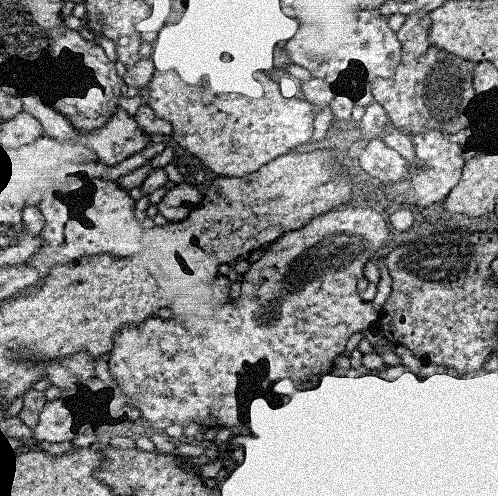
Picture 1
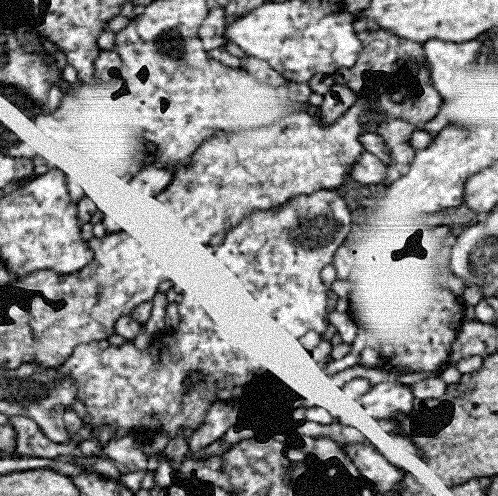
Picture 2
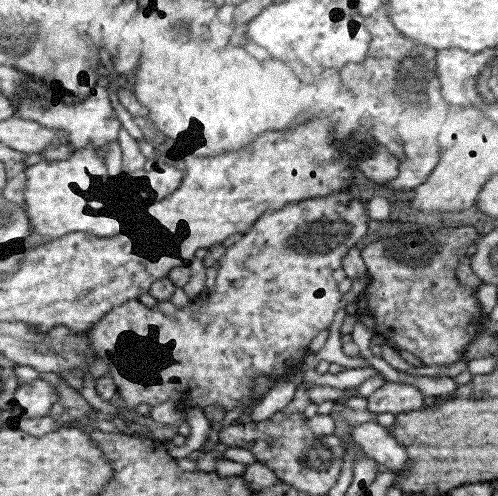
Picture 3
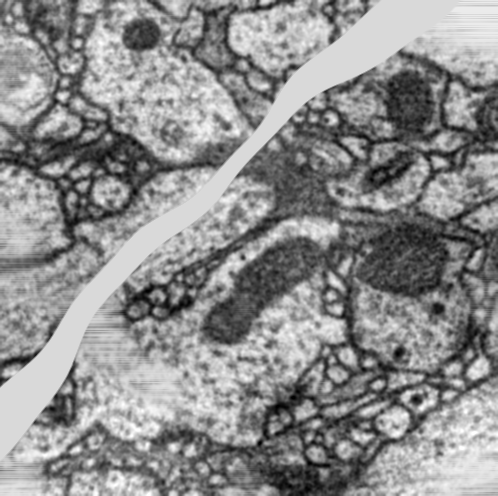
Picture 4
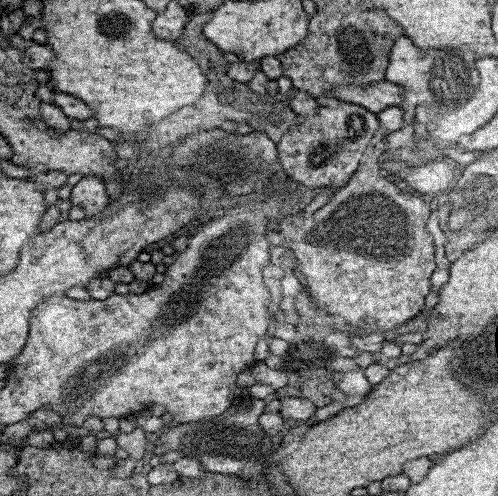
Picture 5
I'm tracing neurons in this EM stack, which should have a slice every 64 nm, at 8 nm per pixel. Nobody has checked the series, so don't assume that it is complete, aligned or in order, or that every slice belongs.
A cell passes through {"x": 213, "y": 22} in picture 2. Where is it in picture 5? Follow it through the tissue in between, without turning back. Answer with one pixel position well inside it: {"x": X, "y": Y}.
{"x": 169, "y": 25}

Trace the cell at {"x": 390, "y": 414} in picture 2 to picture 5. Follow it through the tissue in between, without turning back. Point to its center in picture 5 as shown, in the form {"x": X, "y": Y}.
{"x": 354, "y": 383}

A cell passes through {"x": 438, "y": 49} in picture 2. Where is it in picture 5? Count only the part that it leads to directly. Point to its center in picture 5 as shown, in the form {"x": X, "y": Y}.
{"x": 446, "y": 80}

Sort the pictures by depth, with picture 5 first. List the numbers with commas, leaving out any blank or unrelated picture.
5, 4, 1, 3, 2

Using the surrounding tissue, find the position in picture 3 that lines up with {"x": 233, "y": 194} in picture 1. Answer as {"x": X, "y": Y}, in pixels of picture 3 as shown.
{"x": 213, "y": 179}

